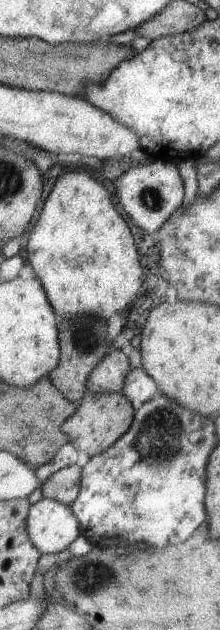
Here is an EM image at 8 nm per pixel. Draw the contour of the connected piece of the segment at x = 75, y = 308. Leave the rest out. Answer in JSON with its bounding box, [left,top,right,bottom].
[26,171,144,320]

